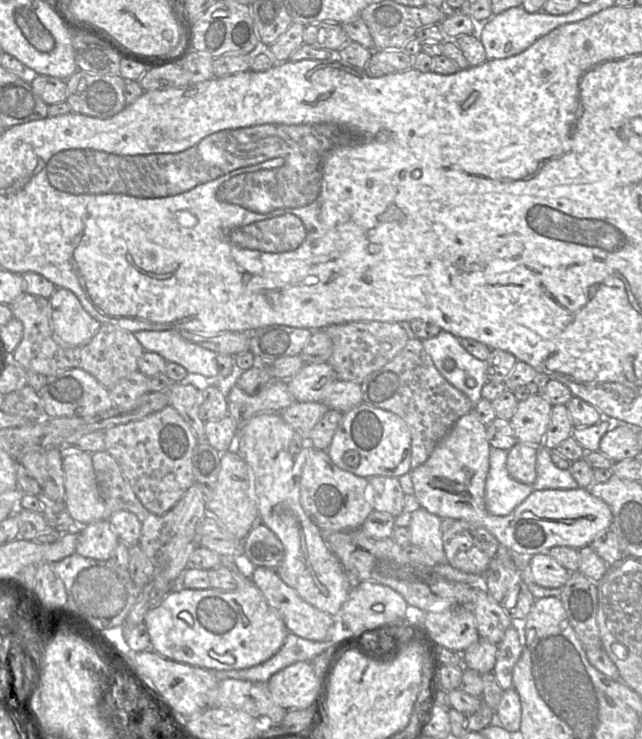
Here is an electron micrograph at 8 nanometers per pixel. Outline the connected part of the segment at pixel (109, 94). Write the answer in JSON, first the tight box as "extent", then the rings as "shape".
{"extent":[66,70,126,118],"shape":[[[77,70],[66,80],[66,102],[71,112],[96,118],[112,117],[126,106],[125,82],[121,75]]]}

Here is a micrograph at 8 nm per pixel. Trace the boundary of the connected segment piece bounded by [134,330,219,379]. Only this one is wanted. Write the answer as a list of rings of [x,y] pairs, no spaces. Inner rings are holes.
[[[141,330],[135,332],[134,336],[145,351],[158,353],[167,362],[183,366],[188,373],[201,374],[208,379],[213,379],[219,374],[217,353],[186,340],[178,330]]]

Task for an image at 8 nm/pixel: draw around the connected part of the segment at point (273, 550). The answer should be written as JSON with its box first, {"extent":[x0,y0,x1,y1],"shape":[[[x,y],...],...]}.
{"extent":[244,523,285,569],"shape":[[[261,523],[244,539],[244,554],[257,567],[275,569],[284,557],[285,548],[276,534]]]}

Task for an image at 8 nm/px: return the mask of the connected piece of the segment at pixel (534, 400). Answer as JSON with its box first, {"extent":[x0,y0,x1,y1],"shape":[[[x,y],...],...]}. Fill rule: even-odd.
{"extent":[509,394,553,446],"shape":[[[535,394],[518,406],[509,420],[518,442],[541,446],[548,430],[553,405],[541,394]]]}

